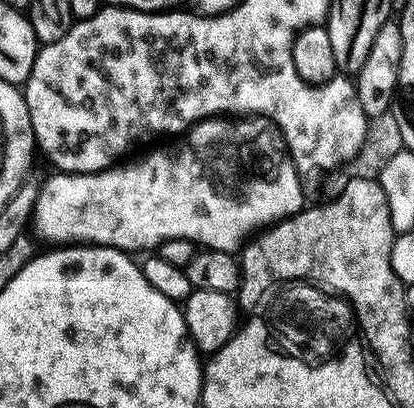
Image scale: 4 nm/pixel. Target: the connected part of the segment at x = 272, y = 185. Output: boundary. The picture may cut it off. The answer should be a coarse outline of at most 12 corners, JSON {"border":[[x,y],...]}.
{"border":[[266,116],[42,181],[51,246],[238,253],[304,207]]}

